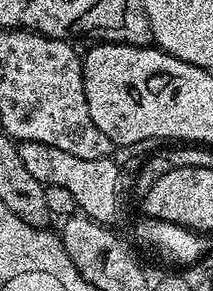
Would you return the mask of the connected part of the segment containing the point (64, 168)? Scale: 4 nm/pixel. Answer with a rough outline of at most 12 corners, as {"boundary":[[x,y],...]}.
{"boundary":[[17,144],[40,184],[63,186],[99,224],[117,216],[116,159]]}

